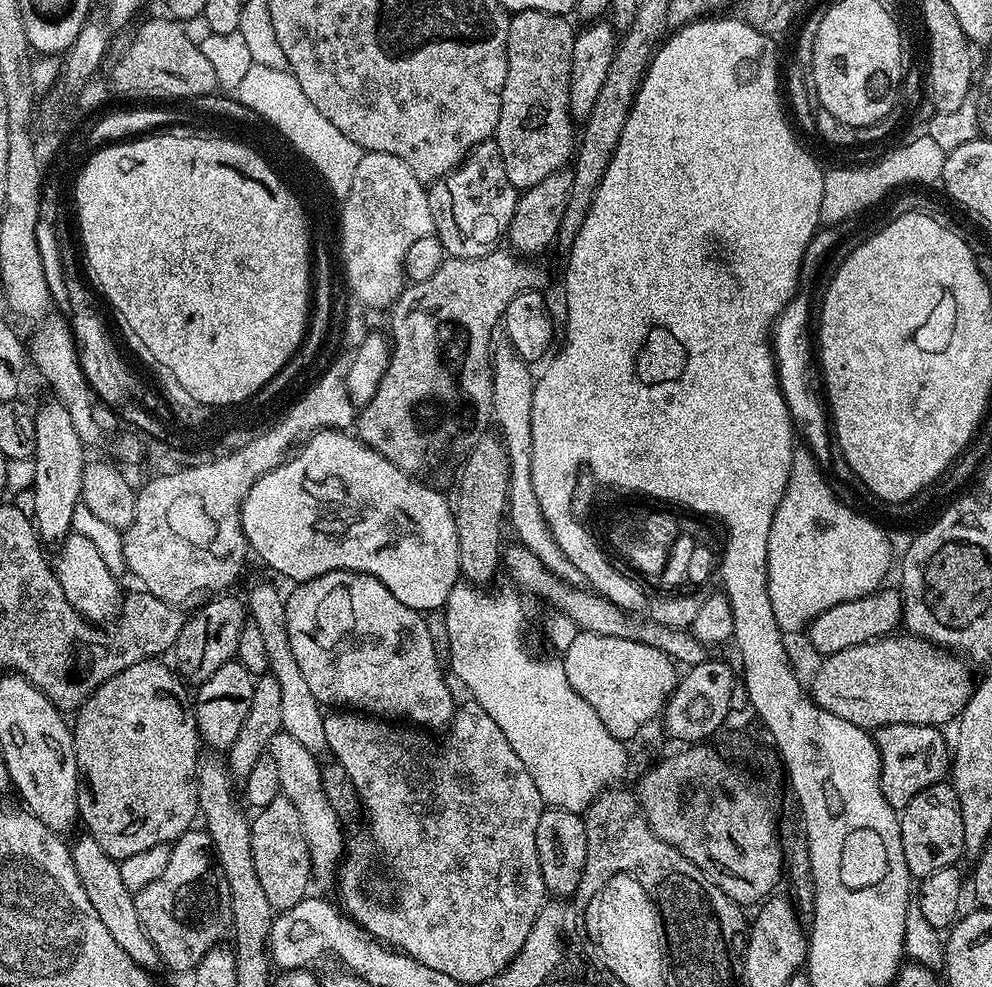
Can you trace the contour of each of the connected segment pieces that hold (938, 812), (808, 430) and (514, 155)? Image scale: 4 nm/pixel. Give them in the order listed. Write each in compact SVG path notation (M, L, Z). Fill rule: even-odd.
M951 783L931 784L922 790L922 794L914 794L899 818L902 854L906 854L909 877L923 878L943 868L951 868L959 856L965 855L962 806Z
M797 294L788 301L780 312L770 333L772 355L776 358L776 372L780 376L780 389L786 398L786 406L792 415L795 431L802 439L803 447L812 453L817 464L828 466L831 462L830 448L834 436L830 431L830 416L823 399L816 397L812 389L812 368L814 372L814 348L808 345L808 300Z
M522 10L521 12L511 13L508 21L508 37L506 38L508 73L506 74L506 86L502 86L502 110L498 118L498 126L496 127L494 139L498 150L502 150L502 162L506 162L506 178L510 178L510 182L518 190L525 190L536 186L538 182L542 181L542 178L547 178L550 174L563 169L573 159L576 150L578 128L574 123L572 111L568 107L570 106L570 66L574 62L574 42L576 41L577 29L575 27L572 28L572 24L568 19L567 15L555 16L542 10Z

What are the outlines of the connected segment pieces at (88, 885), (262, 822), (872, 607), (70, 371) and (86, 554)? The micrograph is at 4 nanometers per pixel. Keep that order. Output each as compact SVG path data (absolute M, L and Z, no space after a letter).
M81 834L76 841L71 841L70 847L74 870L78 870L78 882L82 882L82 890L86 890L86 898L90 898L90 906L94 906L94 914L98 914L99 920L104 923L106 930L114 938L114 942L118 942L118 946L122 946L122 950L126 950L126 954L130 954L130 958L138 967L145 970L159 969L161 967L160 955L154 942L150 942L150 938L138 918L134 893L126 890L126 885L122 883L122 870L117 860L110 858L106 854L106 850L102 850L102 846L98 846L98 842L94 842L94 838L87 834Z
M281 794L274 798L274 802L270 802L270 806L259 809L250 821L250 845L255 873L262 882L263 891L272 909L277 913L285 912L309 895L308 883L313 883L314 880L310 850L306 846L306 834L302 830L302 818L298 818L294 802Z
M881 587L869 596L863 596L850 602L842 602L838 606L830 606L822 614L818 614L808 623L806 635L817 652L817 657L823 658L848 647L858 646L868 641L876 641L881 637L891 637L902 624L902 601L895 587Z
M52 314L37 328L40 329L32 336L32 346L30 342L31 363L32 360L36 363L36 368L44 375L45 382L52 387L54 398L62 406L66 406L78 438L84 445L92 446L102 439L102 433L98 422L94 422L94 393L80 365L80 354L76 351L76 340L72 336L69 321Z
M73 531L64 537L59 548L60 561L55 561L54 571L62 586L62 594L66 594L70 606L74 606L74 610L78 610L78 614L93 626L104 626L115 621L120 615L122 591L116 585L119 584L118 578L110 574L97 546L90 542L90 538Z

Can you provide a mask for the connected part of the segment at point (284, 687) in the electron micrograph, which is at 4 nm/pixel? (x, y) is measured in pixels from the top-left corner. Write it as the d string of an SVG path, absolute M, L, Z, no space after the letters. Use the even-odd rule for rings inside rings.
M256 584L248 592L246 599L246 612L251 623L258 626L262 639L266 645L266 658L268 659L268 672L278 682L282 693L282 730L290 734L306 750L317 754L327 749L326 730L324 729L324 716L322 705L316 701L310 685L306 682L306 674L298 670L298 658L294 658L294 650L290 650L290 636L286 630L286 600L272 584Z

